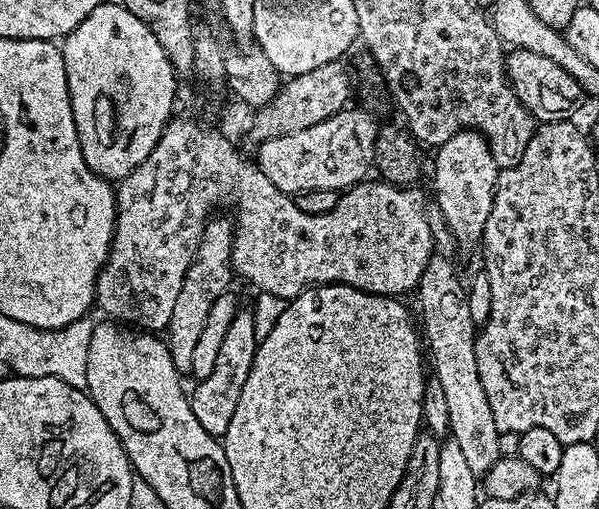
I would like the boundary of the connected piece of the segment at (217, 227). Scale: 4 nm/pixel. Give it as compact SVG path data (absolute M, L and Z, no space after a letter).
M211 217L206 220L206 228L202 231L200 245L194 254L192 265L188 265L188 273L184 277L184 285L180 285L180 294L176 297L176 306L172 309L172 321L168 321L164 332L164 342L172 357L172 365L176 365L178 374L186 377L192 369L192 348L208 321L208 312L216 297L227 294L230 288L232 264L230 254L234 244L234 224L229 218Z

